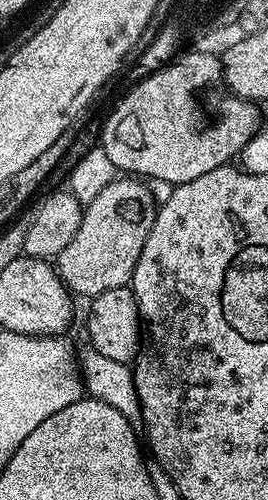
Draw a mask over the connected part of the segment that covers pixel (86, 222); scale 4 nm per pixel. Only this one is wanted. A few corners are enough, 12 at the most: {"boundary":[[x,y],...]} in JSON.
{"boundary":[[115,177],[56,260],[71,296],[129,284],[153,190]]}

